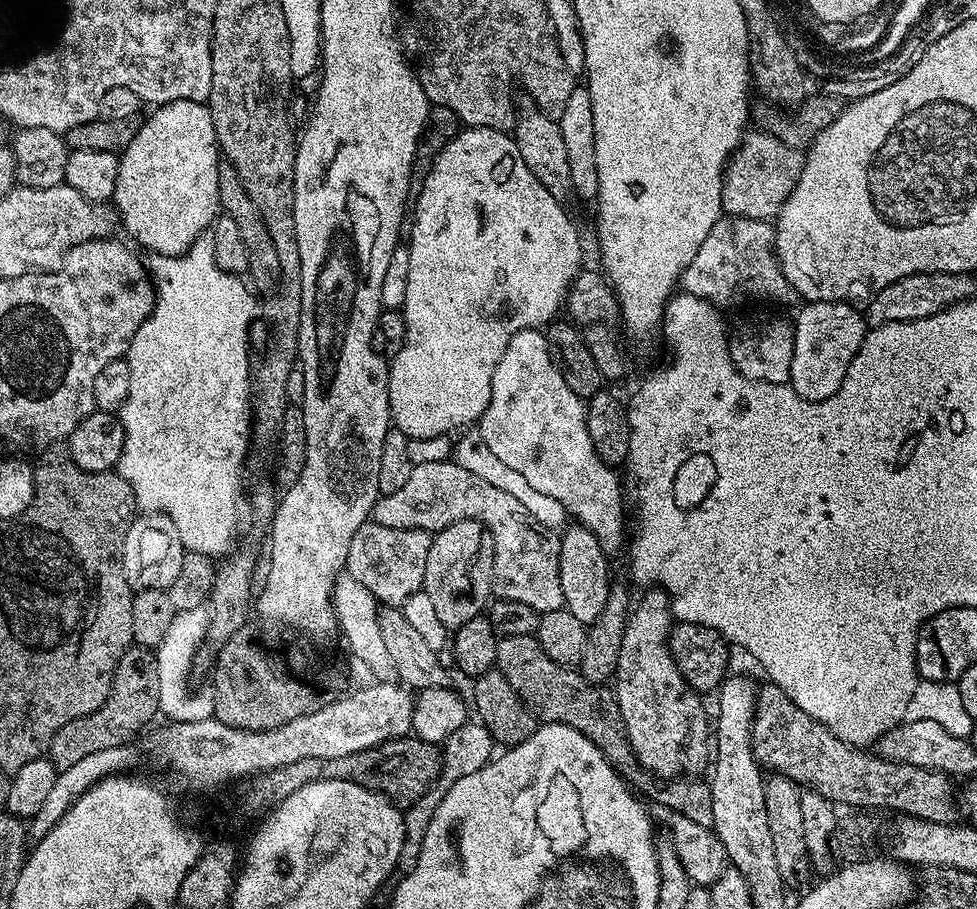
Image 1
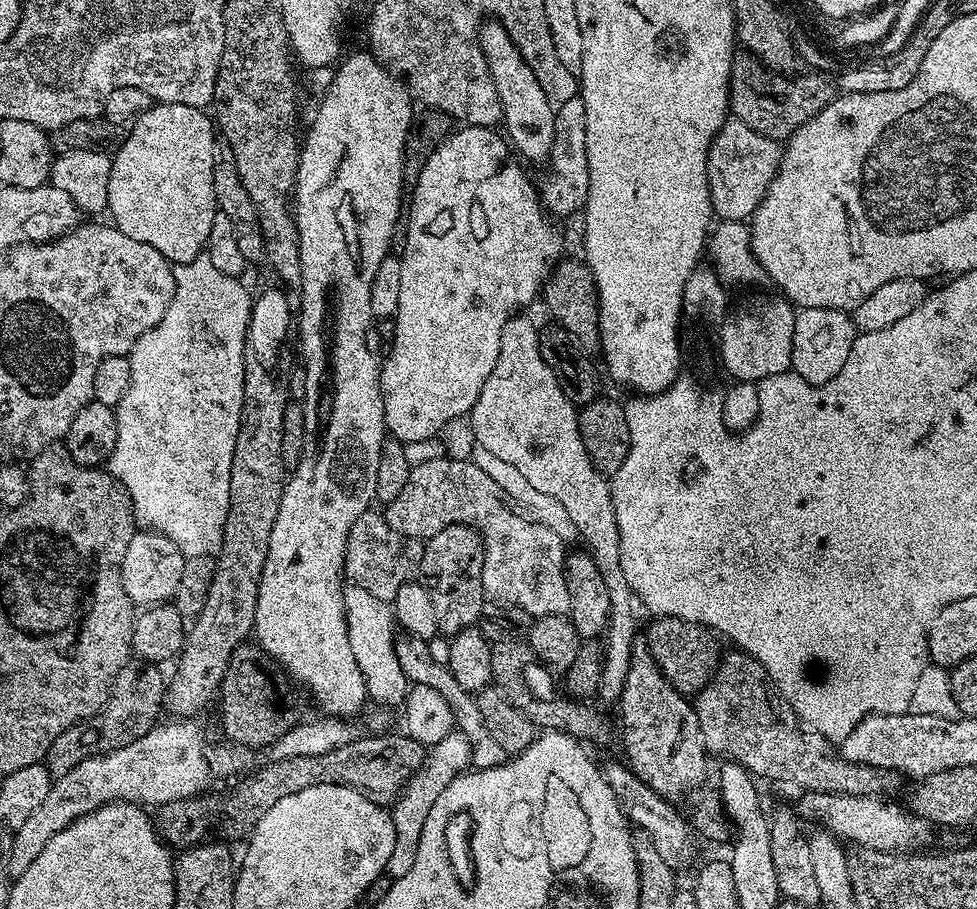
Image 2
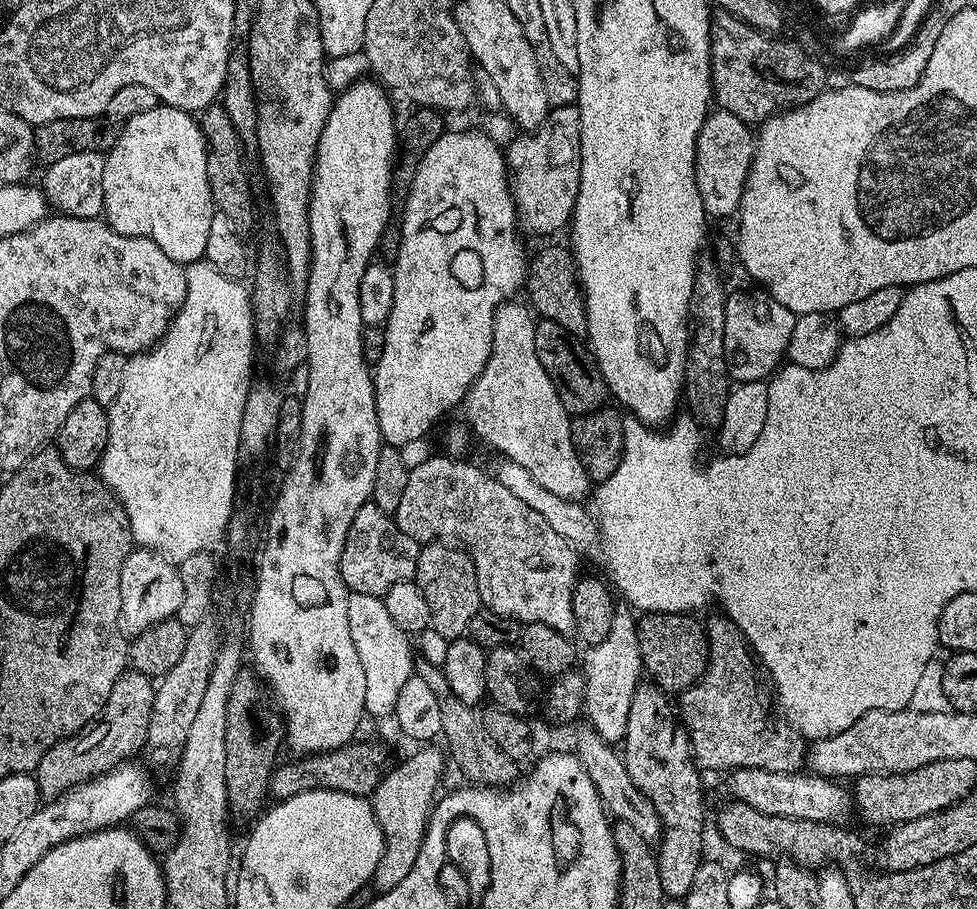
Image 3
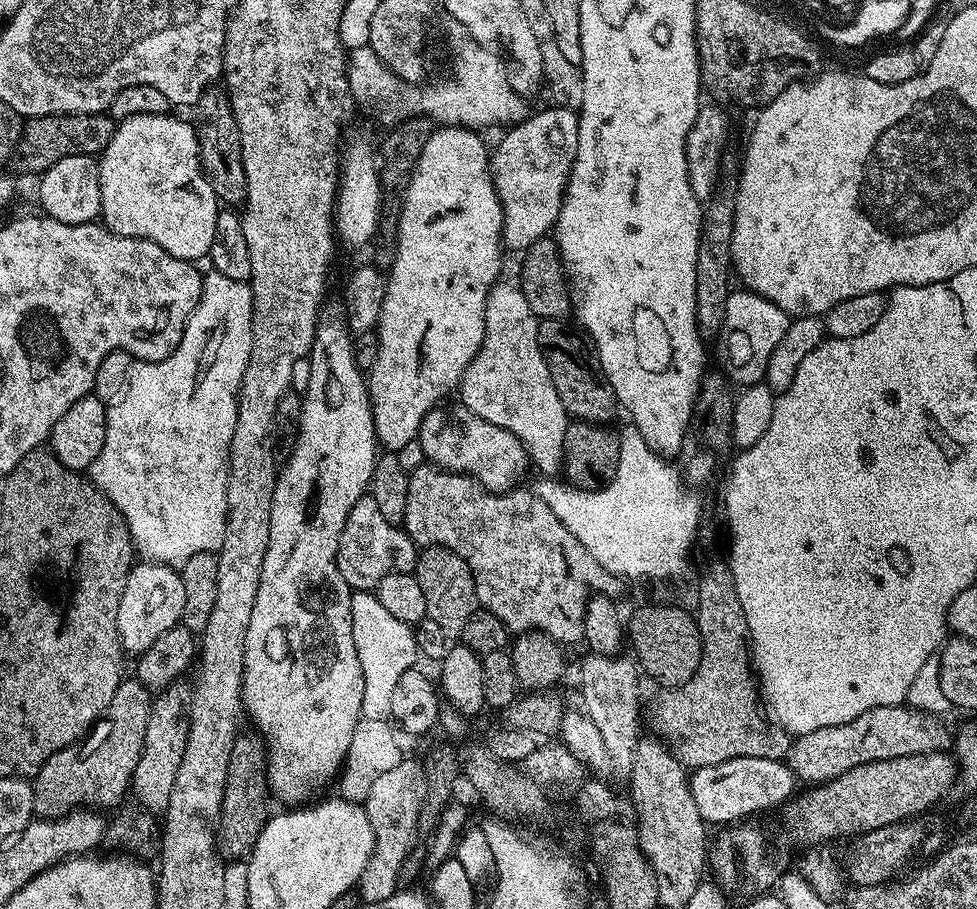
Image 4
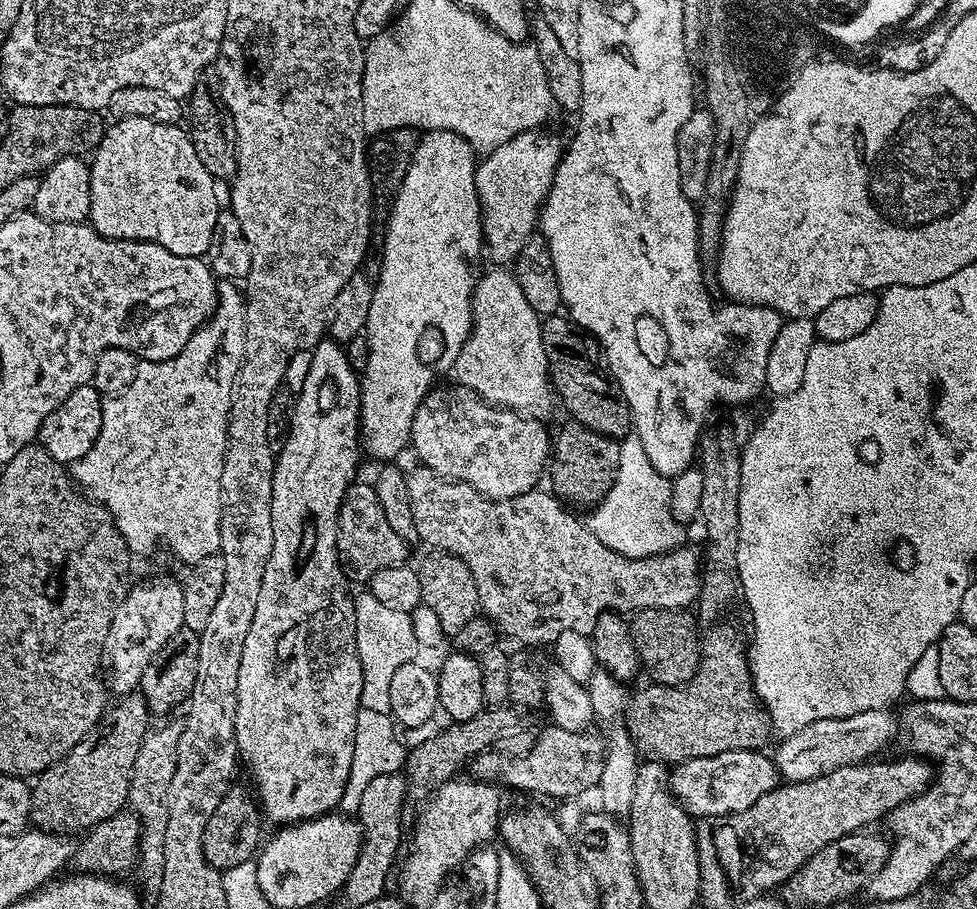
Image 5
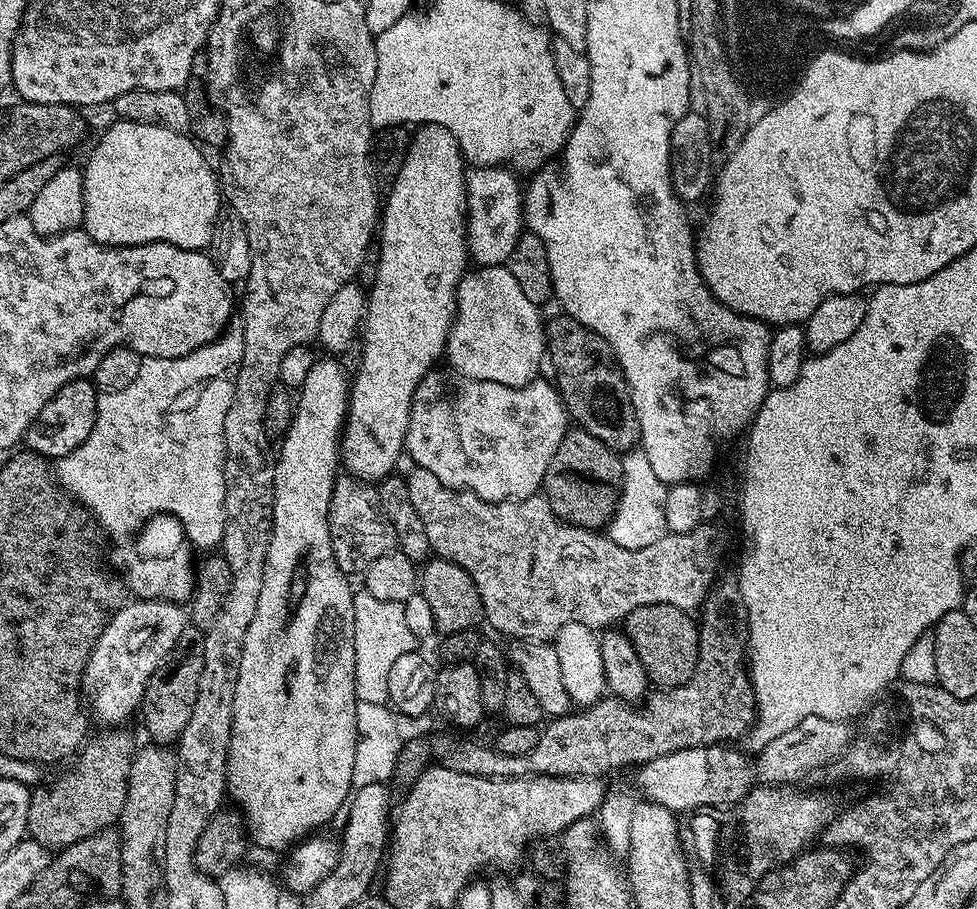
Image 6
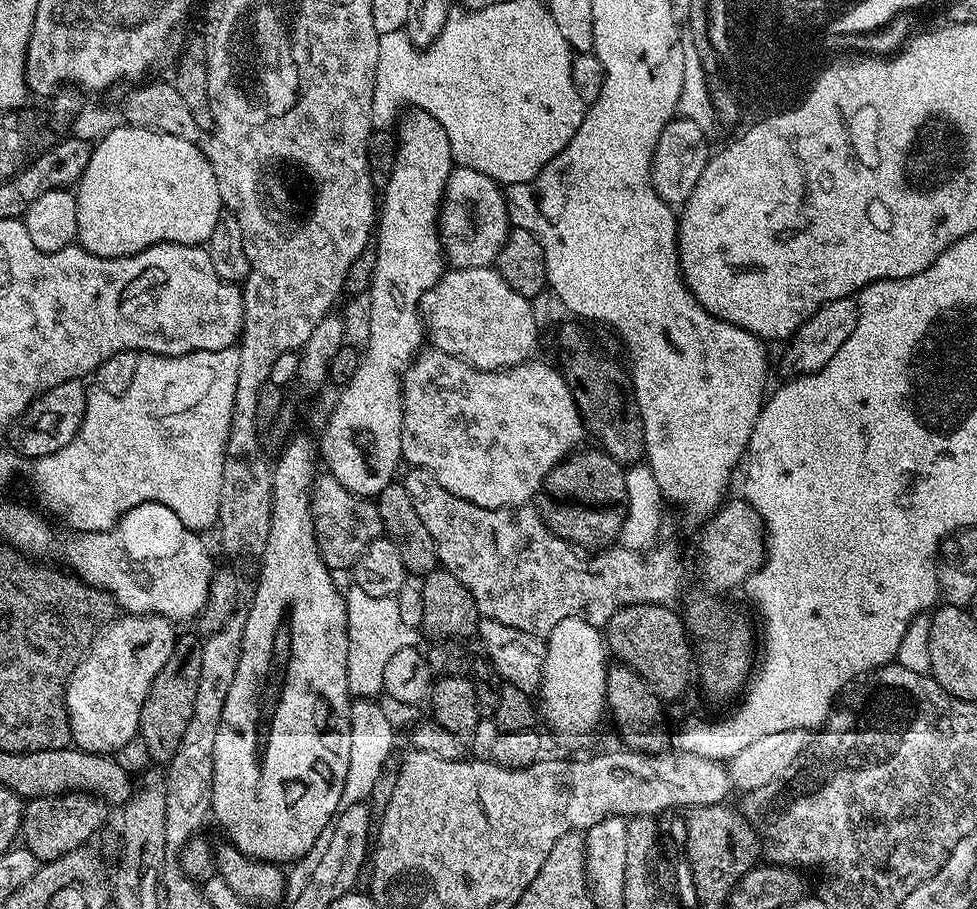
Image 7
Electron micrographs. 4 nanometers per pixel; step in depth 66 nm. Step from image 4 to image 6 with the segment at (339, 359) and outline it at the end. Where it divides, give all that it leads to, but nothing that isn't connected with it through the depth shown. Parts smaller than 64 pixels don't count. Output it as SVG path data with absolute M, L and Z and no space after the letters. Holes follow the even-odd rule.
M324 358L324 359L328 359L328 360L320 360L320 361L318 361L318 362L317 362L317 364L312 364L312 365L310 365L310 366L309 366L309 368L308 368L308 373L306 373L306 374L305 374L305 376L304 376L304 385L302 385L302 386L301 386L301 388L300 388L300 396L299 396L299 392L298 392L298 399L297 399L297 400L296 400L296 401L295 401L295 404L294 404L294 411L293 411L293 413L292 413L292 421L291 421L291 422L290 422L290 426L289 426L289 427L288 427L288 432L287 432L287 433L286 433L286 434L285 434L285 435L284 435L284 437L283 437L283 438L282 438L282 439L281 439L281 440L280 440L280 441L279 441L279 444L278 444L278 451L277 451L277 452L276 452L276 453L275 453L275 457L276 457L276 469L275 469L275 470L274 470L274 506L273 506L273 507L272 507L272 537L271 537L271 538L270 538L270 550L269 550L269 551L268 551L268 553L267 553L267 554L266 554L266 566L265 566L265 567L264 567L264 577L263 577L263 578L262 578L262 594L258 594L258 610L254 610L254 622L250 622L250 626L249 626L249 627L248 627L248 629L247 629L247 630L246 630L246 642L245 642L245 643L244 643L244 645L243 645L243 646L242 646L242 662L241 662L241 663L240 663L240 665L239 665L239 666L238 666L238 682L237 682L237 683L236 683L236 685L235 685L235 686L234 686L234 708L233 708L233 710L232 710L232 733L231 733L231 734L230 734L230 742L229 742L229 743L228 743L228 767L227 767L227 770L228 770L228 786L227 786L227 789L226 789L226 792L227 792L227 795L228 795L228 796L229 796L229 797L230 797L230 800L233 800L233 802L234 802L234 803L236 803L236 804L237 804L237 805L236 805L236 804L233 804L233 805L235 805L235 807L236 807L236 808L237 808L237 809L238 809L238 811L239 811L239 813L240 813L240 815L241 815L241 817L242 817L242 823L243 823L243 825L244 825L244 827L245 827L245 829L246 829L246 831L247 831L247 833L248 833L248 835L249 835L249 837L250 837L250 840L251 840L251 843L252 843L252 844L253 844L253 845L255 845L255 847L256 847L256 844L257 844L257 846L258 846L258 847L260 847L260 848L284 848L284 849L283 849L283 850L288 850L288 849L291 849L291 848L292 848L292 847L293 847L293 846L295 846L295 845L297 845L297 844L299 844L299 843L300 843L300 841L301 841L301 840L303 840L303 839L305 839L305 838L307 838L307 837L309 837L309 836L311 836L311 835L313 835L313 833L315 833L315 832L316 832L316 831L317 831L317 830L320 830L320 829L323 829L323 828L320 828L320 827L322 827L322 826L323 826L323 824L324 824L324 823L326 823L326 822L327 822L327 820L332 820L332 819L334 819L334 818L335 818L335 816L336 816L336 815L338 815L338 816L337 816L337 817L339 817L339 816L340 816L340 815L341 815L341 812L342 812L342 809L343 809L343 808L344 808L344 807L345 807L345 804L346 804L346 801L347 801L347 800L348 800L348 799L349 799L349 797L351 797L351 795L352 795L352 793L353 793L353 791L354 791L354 789L353 789L353 787L352 787L352 779L353 779L353 778L354 778L354 754L355 754L355 753L356 753L356 706L357 706L357 703L358 703L358 701L357 701L357 698L356 698L356 694L355 694L355 658L354 658L354 602L355 602L355 598L354 598L354 588L351 588L351 586L350 586L350 585L348 585L348 580L349 580L349 577L348 577L348 576L347 576L347 575L346 575L346 573L344 573L344 572L343 572L343 571L342 571L342 570L341 570L341 568L340 568L340 567L339 567L339 566L338 566L338 562L337 562L337 561L336 561L336 559L335 559L335 558L334 558L334 550L333 550L333 549L332 549L332 543L331 543L331 542L330 542L330 522L329 522L329 521L328 521L328 511L329 511L329 510L330 510L330 498L331 498L331 497L332 497L332 491L333 491L333 490L334 490L334 486L335 486L335 485L336 485L336 477L337 477L337 475L338 475L338 473L339 473L339 472L340 472L340 471L341 471L341 468L342 468L342 433L343 433L343 430L344 430L344 426L345 426L345 423L346 423L346 421L347 421L347 419L348 419L348 417L349 417L349 415L350 415L350 409L349 409L349 406L348 406L348 393L349 393L349 391L350 391L350 376L349 376L349 373L348 373L348 372L346 372L346 371L345 371L345 368L344 368L344 367L343 367L343 365L341 365L341 364L340 364L340 361L339 361L339 359L336 359L336 358Z

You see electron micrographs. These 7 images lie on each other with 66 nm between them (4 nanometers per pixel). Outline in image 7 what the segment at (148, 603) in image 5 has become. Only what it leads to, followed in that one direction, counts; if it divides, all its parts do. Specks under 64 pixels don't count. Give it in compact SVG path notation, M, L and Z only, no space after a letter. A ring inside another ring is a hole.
M141 612L121 615L100 629L100 633L92 640L92 645L88 647L86 655L70 674L64 695L64 705L72 727L71 743L75 747L82 752L116 754L119 748L124 748L132 739L137 739L142 718L142 702L146 702L146 694L150 694L150 686L158 670L166 666L166 658L170 658L174 650L178 635L176 628L177 625L164 616Z

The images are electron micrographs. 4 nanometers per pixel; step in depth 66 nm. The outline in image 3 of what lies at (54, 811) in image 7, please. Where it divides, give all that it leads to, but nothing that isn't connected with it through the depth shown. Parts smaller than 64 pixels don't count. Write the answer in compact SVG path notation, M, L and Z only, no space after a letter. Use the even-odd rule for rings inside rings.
M131 666L114 682L114 690L106 702L103 712L91 726L75 736L65 736L42 758L35 770L40 795L45 801L57 800L64 792L69 792L75 784L82 784L101 776L103 772L131 761L140 751L145 751L150 730L150 714L156 693L153 677L142 674Z

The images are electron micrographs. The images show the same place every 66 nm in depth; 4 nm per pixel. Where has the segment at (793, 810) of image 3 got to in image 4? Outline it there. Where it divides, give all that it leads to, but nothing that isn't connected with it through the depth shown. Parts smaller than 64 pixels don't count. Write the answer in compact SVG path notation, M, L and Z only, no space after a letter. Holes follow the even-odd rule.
M730 758L730 762L718 762L718 766L702 766L691 773L688 785L694 794L698 814L702 814L708 826L732 826L745 818L752 818L755 812L779 809L798 792L798 781L792 767L784 760L772 758Z

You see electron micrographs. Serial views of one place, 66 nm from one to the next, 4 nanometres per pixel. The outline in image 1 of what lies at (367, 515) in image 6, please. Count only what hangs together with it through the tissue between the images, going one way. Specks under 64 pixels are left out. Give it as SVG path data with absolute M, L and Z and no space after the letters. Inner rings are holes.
M375 522L366 523L350 542L346 572L366 586L381 605L402 606L410 594L423 589L426 554L430 554L432 538L433 533L420 528L391 528Z

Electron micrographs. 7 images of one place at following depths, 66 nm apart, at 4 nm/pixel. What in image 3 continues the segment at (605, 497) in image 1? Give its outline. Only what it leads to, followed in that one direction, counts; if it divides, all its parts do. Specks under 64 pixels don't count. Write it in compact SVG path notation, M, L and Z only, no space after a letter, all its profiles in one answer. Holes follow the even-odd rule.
M505 302L494 314L490 358L470 386L462 412L469 416L466 424L475 435L477 432L494 451L501 452L501 457L530 470L530 478L542 490L550 490L563 500L580 502L585 499L590 481L574 450L572 416L562 406L550 374L538 362L534 350L537 321L527 303L516 303ZM620 602L613 607L612 610L612 621L610 622L610 634L606 634L606 638L602 638L602 642L598 642L597 644L593 644L591 646L586 647L585 650L585 668L587 669L586 673L586 700L584 701L583 707L583 715L588 720L587 723L591 725L591 727L596 729L596 733L599 734L601 738L607 744L616 746L621 743L624 739L624 735L626 734L626 724L628 719L630 718L630 702L634 702L634 694L636 693L636 687L639 686L642 682L642 669L644 667L644 663L642 662L642 654L640 653L640 647L638 646L638 630L636 629L637 617L634 615L633 609L629 607L627 603Z

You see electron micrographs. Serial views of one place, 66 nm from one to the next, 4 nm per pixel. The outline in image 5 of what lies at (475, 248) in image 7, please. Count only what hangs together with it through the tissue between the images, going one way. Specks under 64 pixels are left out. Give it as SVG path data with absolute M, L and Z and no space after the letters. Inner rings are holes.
M535 128L502 142L476 165L476 189L480 213L484 216L484 248L486 256L496 266L508 266L515 261L518 250L538 228L540 207L548 196L566 148L552 132Z

